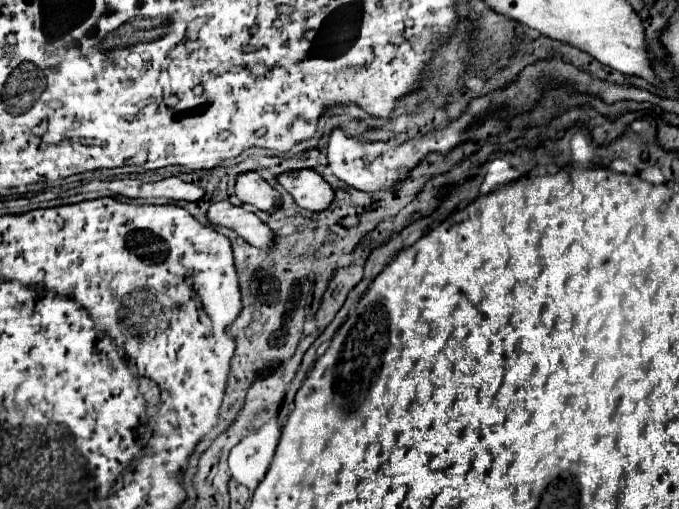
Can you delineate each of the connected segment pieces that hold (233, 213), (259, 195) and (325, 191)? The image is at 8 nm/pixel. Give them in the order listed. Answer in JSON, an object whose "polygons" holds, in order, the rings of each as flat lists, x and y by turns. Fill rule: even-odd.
{"polygons":[[[230,202,210,204,206,216,210,224,232,228,238,236,256,248,268,248,272,242,272,230,254,212,248,212]],[[242,172,236,176,236,196,244,204,252,204,258,210,274,210,280,204,278,192,256,172]],[[310,168,278,174,276,180,292,194,294,202,300,208,310,212,320,212,328,208,334,198,334,190,330,188,330,184,316,170]]]}

